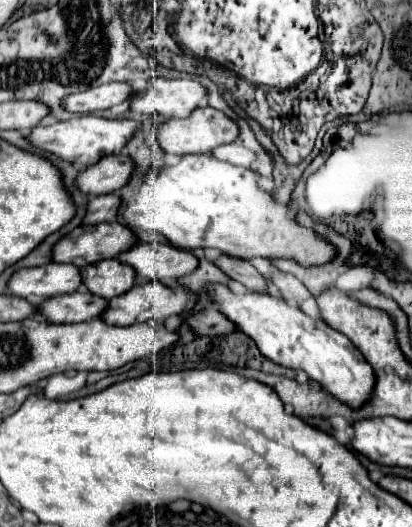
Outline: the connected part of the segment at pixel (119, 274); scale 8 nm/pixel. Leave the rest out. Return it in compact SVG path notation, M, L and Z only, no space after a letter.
M99 260L85 268L81 268L81 278L85 288L91 294L97 294L105 300L111 300L123 292L127 292L131 286L135 286L137 274L131 270L131 266L121 264L119 260Z

